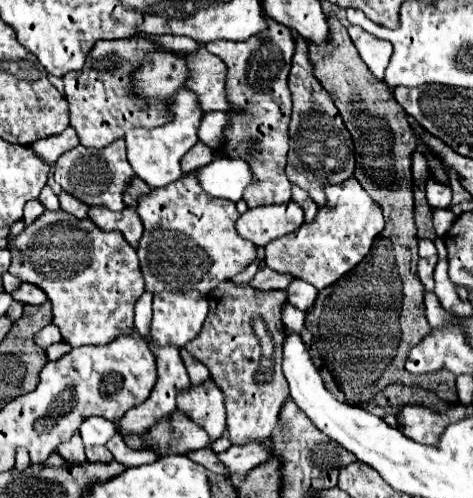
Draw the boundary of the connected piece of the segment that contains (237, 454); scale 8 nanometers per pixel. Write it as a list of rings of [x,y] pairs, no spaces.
[[[246,443],[232,445],[228,451],[218,453],[220,463],[228,469],[230,479],[244,477],[252,467],[270,459],[270,443]]]

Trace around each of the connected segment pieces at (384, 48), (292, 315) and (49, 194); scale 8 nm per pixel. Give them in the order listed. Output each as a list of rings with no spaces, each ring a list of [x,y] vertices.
[[[350,25],[348,33],[350,33],[352,43],[356,45],[362,61],[382,81],[384,79],[384,71],[386,71],[388,61],[390,61],[390,55],[392,55],[392,45],[388,41],[376,39],[372,33],[366,33],[358,25]]]
[[[288,301],[282,305],[282,323],[286,325],[286,327],[290,327],[292,331],[302,331],[302,327],[304,327],[304,313],[302,311],[298,311],[296,307],[292,307]]]
[[[44,185],[42,187],[42,191],[40,191],[40,203],[46,207],[46,209],[50,209],[50,211],[56,211],[56,209],[60,209],[60,203],[58,203],[58,195],[48,187],[48,185]]]

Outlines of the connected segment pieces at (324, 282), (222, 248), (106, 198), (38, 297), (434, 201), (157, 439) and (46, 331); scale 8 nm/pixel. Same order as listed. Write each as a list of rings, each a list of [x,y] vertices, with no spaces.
[[[354,177],[342,185],[328,185],[324,193],[326,205],[318,209],[316,219],[312,223],[304,223],[292,235],[268,243],[264,257],[264,263],[270,269],[304,279],[316,289],[324,289],[352,271],[368,255],[374,239],[384,229],[384,215],[380,207]]]
[[[188,173],[184,179],[180,179],[180,183],[154,189],[150,195],[140,197],[136,211],[144,223],[144,235],[138,243],[138,257],[146,279],[146,291],[150,293],[184,293],[192,289],[200,293],[210,293],[218,287],[218,283],[232,279],[236,273],[244,271],[250,263],[256,261],[256,245],[240,239],[240,235],[236,233],[234,225],[240,217],[240,213],[236,211],[236,203],[204,195],[204,191],[200,191],[200,185],[196,183],[194,173]]]
[[[116,139],[114,143],[102,149],[88,149],[84,145],[78,145],[66,151],[64,155],[60,155],[60,159],[54,165],[54,179],[56,183],[62,185],[64,191],[68,191],[70,195],[74,195],[86,205],[102,205],[112,211],[120,211],[126,207],[122,195],[126,187],[132,183],[132,177],[136,177],[136,173],[126,161],[124,139]]]
[[[20,283],[20,287],[16,291],[12,291],[14,301],[22,301],[22,303],[30,303],[30,305],[42,305],[48,297],[42,289],[38,289],[36,285],[30,283]]]
[[[432,177],[428,179],[426,197],[428,197],[428,205],[432,209],[448,209],[452,203],[450,187],[440,187],[440,183],[432,183]]]
[[[176,408],[162,423],[156,423],[146,435],[128,437],[126,441],[132,449],[152,447],[158,455],[174,455],[174,453],[188,453],[194,449],[202,449],[210,445],[210,435],[204,431],[202,425],[194,423],[181,410]]]
[[[46,325],[40,333],[36,333],[36,345],[40,349],[46,349],[48,345],[58,343],[58,341],[60,341],[60,331],[56,331],[56,327],[52,325]]]

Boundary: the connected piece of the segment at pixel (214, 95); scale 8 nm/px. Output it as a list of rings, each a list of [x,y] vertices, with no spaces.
[[[204,43],[192,53],[182,53],[182,51],[176,53],[188,63],[188,77],[184,87],[196,93],[202,113],[228,111],[230,103],[224,91],[224,81],[226,81],[224,61],[212,55]]]

